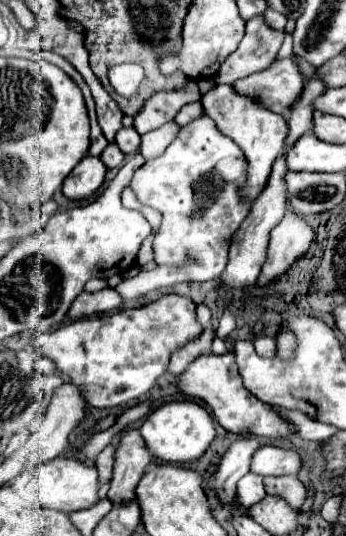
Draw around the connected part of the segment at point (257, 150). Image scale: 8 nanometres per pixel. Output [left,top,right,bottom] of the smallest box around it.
[202,84,288,200]

